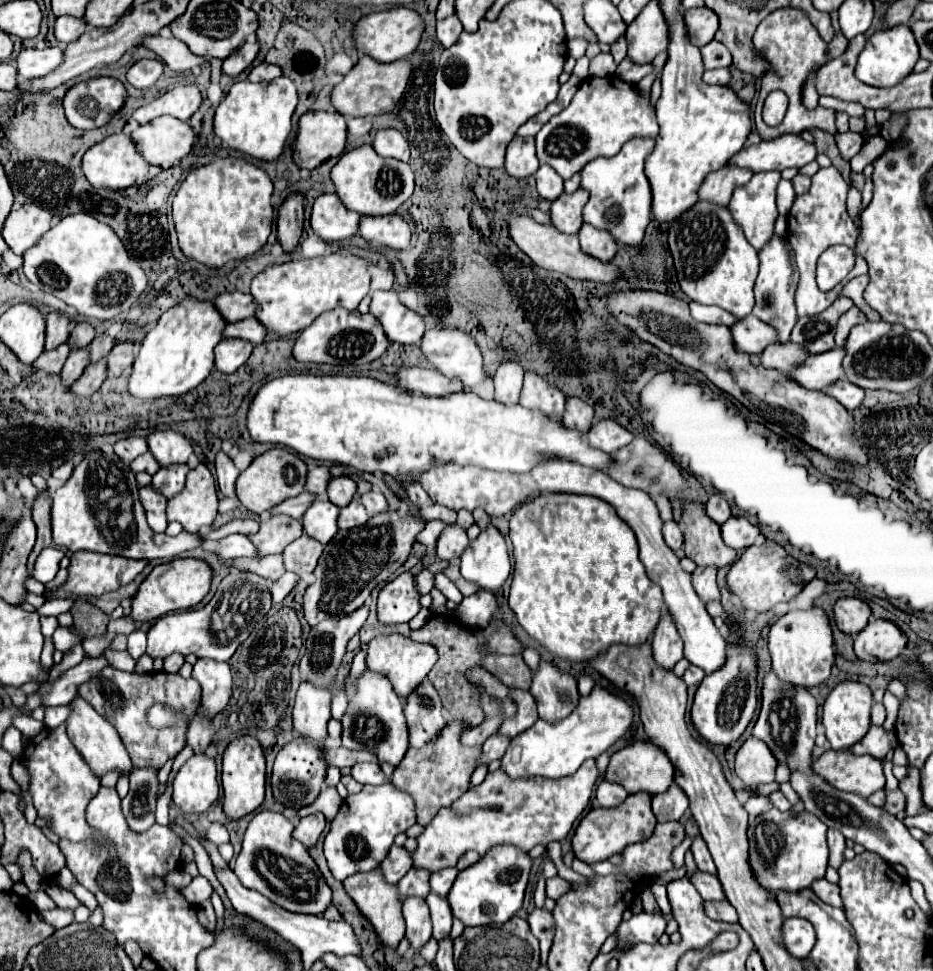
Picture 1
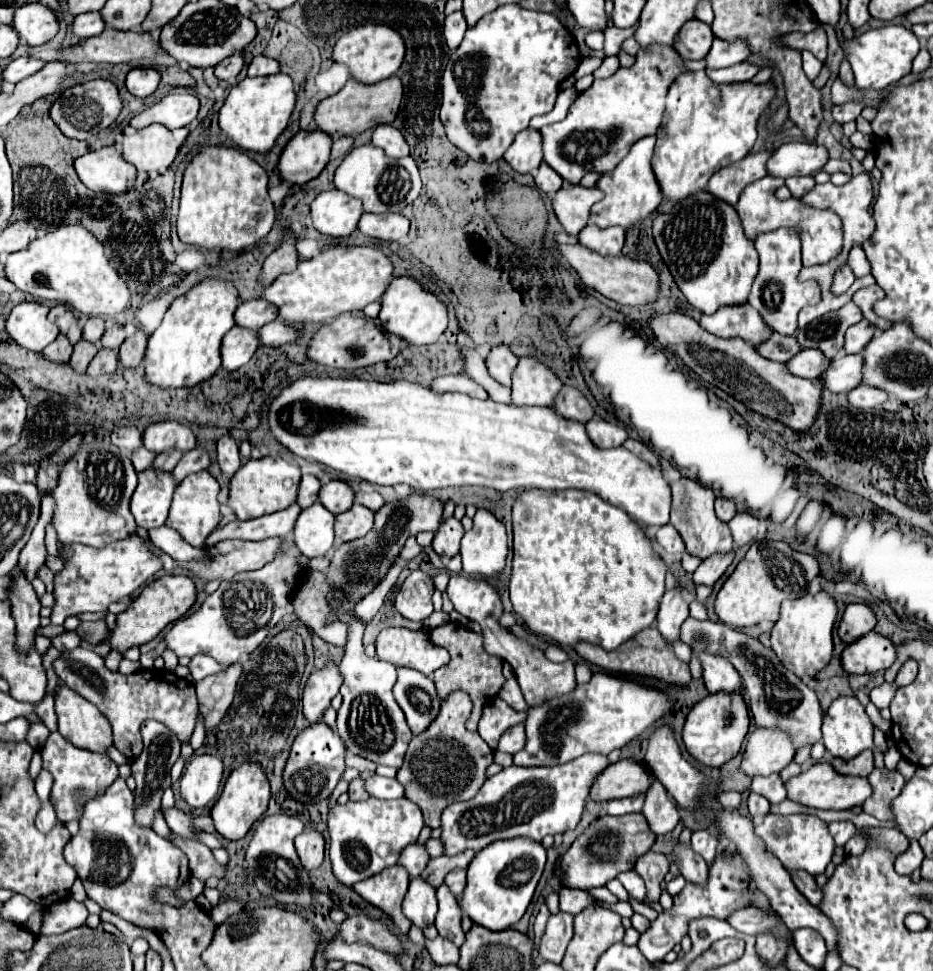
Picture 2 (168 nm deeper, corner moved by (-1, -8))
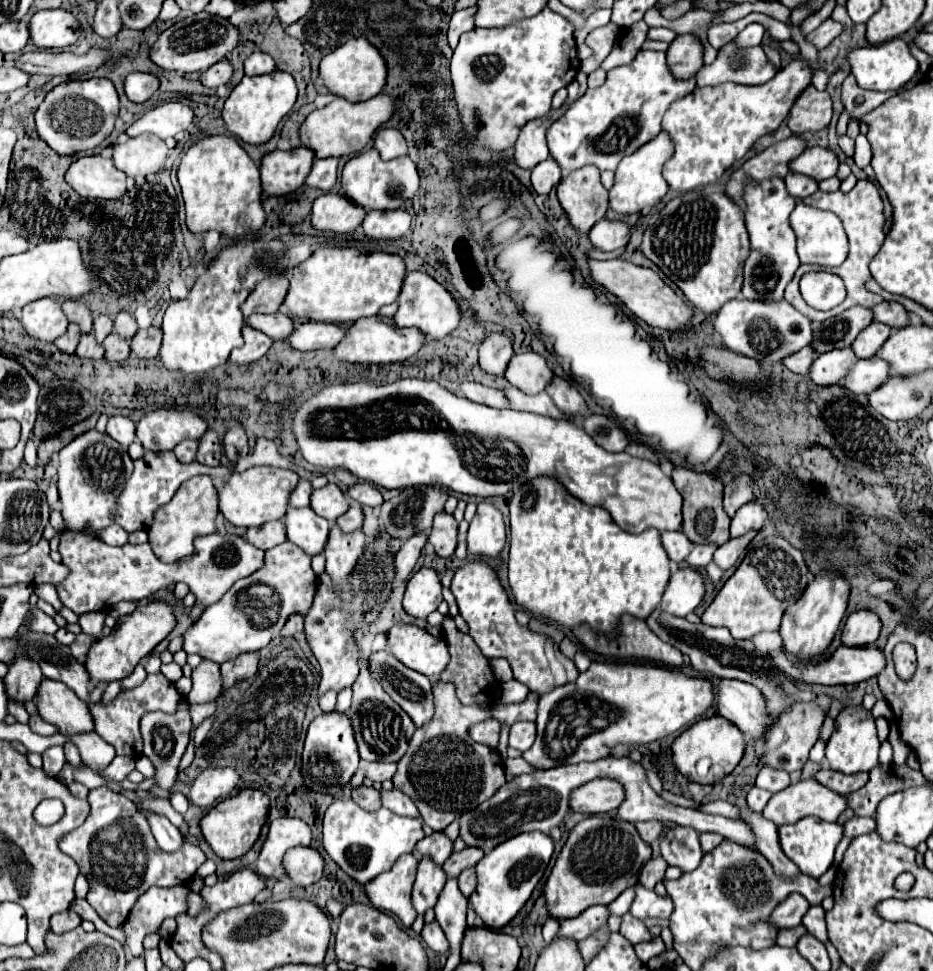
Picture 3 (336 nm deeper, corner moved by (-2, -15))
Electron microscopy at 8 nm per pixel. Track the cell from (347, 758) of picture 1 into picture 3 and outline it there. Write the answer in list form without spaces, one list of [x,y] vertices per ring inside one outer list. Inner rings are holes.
[[[372,762],[366,766],[366,778],[374,782],[384,782],[392,778],[396,772],[396,764],[382,764],[382,762]]]

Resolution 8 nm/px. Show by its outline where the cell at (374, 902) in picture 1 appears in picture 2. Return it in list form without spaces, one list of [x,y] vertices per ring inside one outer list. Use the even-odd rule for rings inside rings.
[[[391,865],[377,873],[375,877],[369,877],[367,881],[359,881],[359,885],[353,885],[353,889],[371,905],[379,907],[385,915],[389,915],[401,933],[407,933],[411,927],[411,921],[401,911],[401,901],[407,893],[409,885],[409,873],[403,865]]]

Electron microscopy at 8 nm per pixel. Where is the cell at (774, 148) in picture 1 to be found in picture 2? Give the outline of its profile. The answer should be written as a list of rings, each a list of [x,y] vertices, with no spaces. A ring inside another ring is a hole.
[[[793,141],[781,145],[773,157],[767,161],[769,175],[775,177],[793,177],[793,175],[811,175],[823,169],[823,165],[829,161],[827,147],[819,143],[807,143],[807,141]]]

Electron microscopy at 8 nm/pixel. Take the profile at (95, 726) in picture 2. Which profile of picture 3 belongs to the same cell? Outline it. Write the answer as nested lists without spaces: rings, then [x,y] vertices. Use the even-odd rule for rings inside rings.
[[[44,678],[36,706],[42,720],[58,726],[64,736],[94,732],[94,718],[88,706],[66,684]]]

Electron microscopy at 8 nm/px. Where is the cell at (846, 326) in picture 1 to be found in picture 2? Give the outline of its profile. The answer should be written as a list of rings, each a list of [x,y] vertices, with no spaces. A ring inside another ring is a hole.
[[[867,319],[859,321],[859,325],[853,325],[847,329],[847,335],[845,335],[845,347],[843,351],[845,353],[861,353],[865,349],[865,345],[873,339],[877,327],[871,325]]]

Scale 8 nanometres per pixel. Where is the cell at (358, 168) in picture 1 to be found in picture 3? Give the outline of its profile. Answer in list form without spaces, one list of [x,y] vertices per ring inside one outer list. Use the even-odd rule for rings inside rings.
[[[372,148],[356,154],[346,162],[340,184],[342,194],[354,204],[360,204],[364,210],[396,210],[404,208],[404,202],[418,192],[418,170],[408,156],[384,162],[380,154]]]

